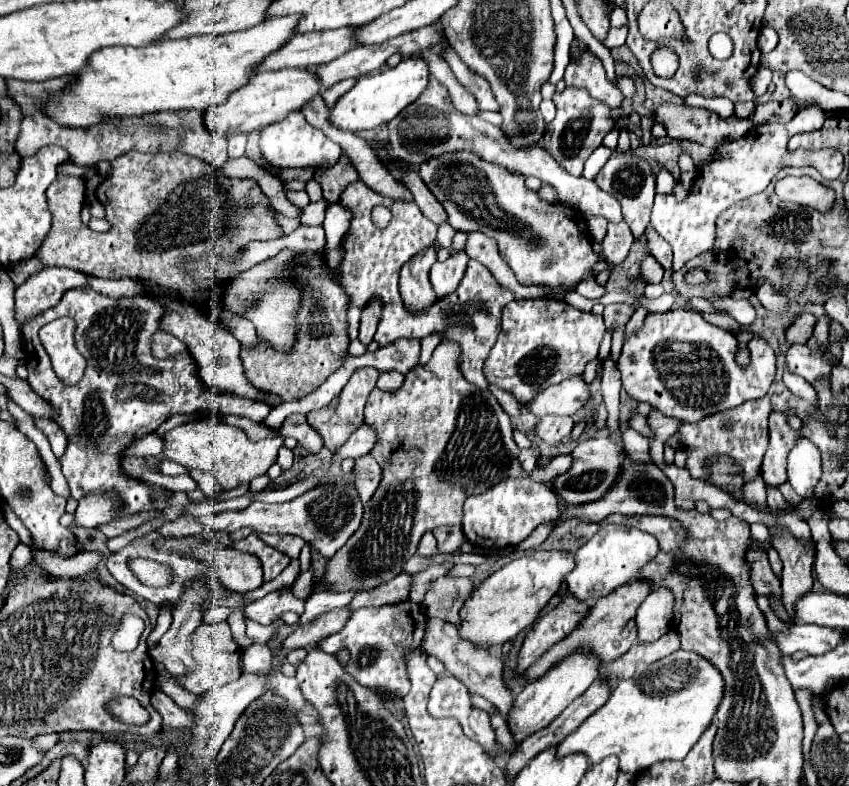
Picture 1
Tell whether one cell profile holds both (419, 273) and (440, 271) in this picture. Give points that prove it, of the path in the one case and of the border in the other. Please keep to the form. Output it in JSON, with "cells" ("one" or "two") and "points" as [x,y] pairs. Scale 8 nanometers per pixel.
{"cells":"two","points":[[437,261],[435,262],[435,264],[433,264],[433,266],[431,266],[430,281],[433,290],[435,290],[435,294],[438,297]]}

